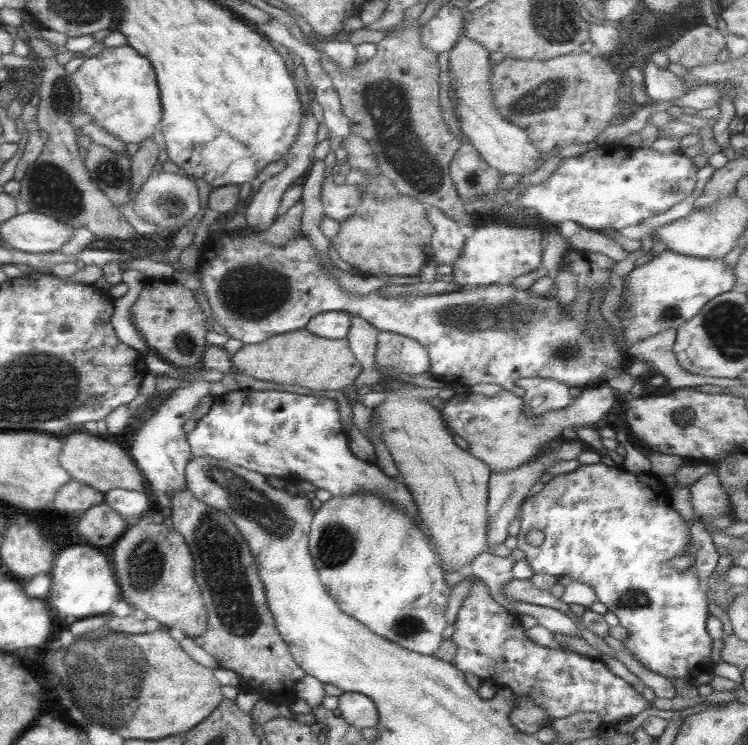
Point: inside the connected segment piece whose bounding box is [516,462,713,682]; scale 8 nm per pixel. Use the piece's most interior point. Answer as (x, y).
(612, 530)

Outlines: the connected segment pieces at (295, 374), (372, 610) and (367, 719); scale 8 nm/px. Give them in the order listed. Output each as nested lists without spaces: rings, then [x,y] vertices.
[[[301,328],[283,335],[272,335],[258,344],[245,344],[229,357],[237,372],[255,380],[303,386],[307,390],[344,390],[361,371],[360,364],[348,350],[346,341],[319,338]]]
[[[373,493],[331,497],[313,513],[307,542],[319,580],[341,612],[401,648],[433,656],[442,640],[441,631],[446,627],[445,606],[450,586],[443,583],[437,556],[411,517],[389,499]]]
[[[344,692],[337,698],[339,717],[356,729],[375,727],[377,712],[373,701],[358,692]]]

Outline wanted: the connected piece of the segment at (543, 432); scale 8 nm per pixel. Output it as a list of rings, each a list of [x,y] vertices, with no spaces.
[[[598,384],[585,388],[570,406],[557,411],[545,412],[540,416],[526,416],[523,413],[521,397],[512,392],[501,390],[493,396],[463,393],[446,395],[440,416],[451,435],[463,440],[465,450],[477,460],[487,464],[489,472],[507,472],[533,460],[543,452],[549,442],[554,445],[562,440],[561,432],[567,428],[594,427],[594,423],[603,419],[618,395],[607,385]]]

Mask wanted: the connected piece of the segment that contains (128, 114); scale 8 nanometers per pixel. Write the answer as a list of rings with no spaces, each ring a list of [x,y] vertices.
[[[123,46],[107,48],[83,63],[70,74],[70,82],[77,89],[79,112],[91,118],[91,124],[115,136],[124,144],[139,144],[152,138],[161,120],[159,91],[152,66],[139,52]]]

